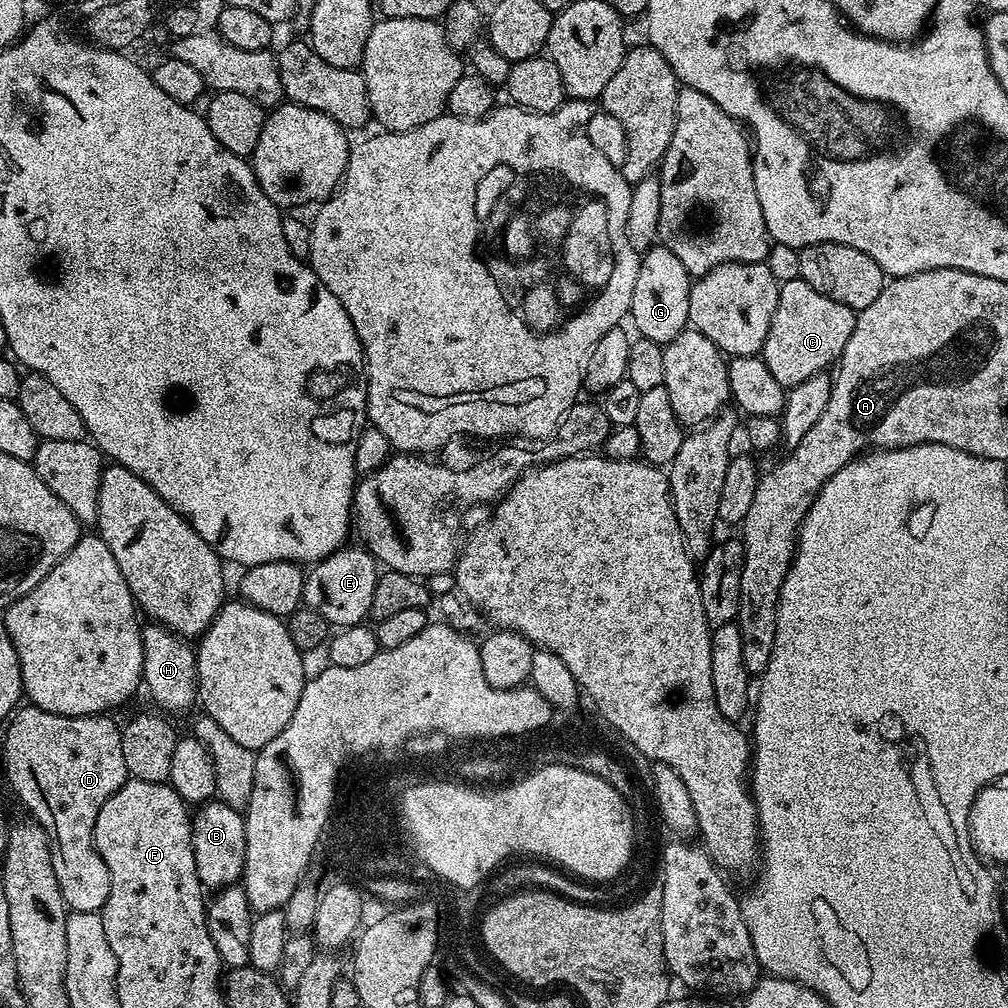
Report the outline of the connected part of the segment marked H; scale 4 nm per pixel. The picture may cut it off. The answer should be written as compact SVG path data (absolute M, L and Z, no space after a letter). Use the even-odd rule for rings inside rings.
M148 622L140 629L142 658L144 659L143 687L148 688L152 700L165 713L184 712L198 700L198 666L196 648L185 637L155 622Z

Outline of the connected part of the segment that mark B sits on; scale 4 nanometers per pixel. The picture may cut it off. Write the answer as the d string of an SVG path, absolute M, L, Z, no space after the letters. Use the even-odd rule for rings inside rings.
M218 798L199 805L192 816L192 845L198 878L205 889L219 890L237 883L246 862L246 826L241 809L226 806Z

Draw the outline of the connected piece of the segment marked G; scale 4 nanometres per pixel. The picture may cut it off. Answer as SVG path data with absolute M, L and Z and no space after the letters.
M653 246L640 257L638 283L634 285L634 302L630 313L631 323L636 323L639 335L655 344L666 345L689 327L690 290L693 277L688 275L686 266L674 258L670 249Z

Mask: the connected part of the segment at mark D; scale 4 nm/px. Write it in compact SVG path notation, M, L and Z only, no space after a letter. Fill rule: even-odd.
M24 706L7 721L8 729L4 732L4 776L13 794L28 807L27 815L46 830L54 858L54 874L58 874L62 898L73 912L100 912L110 894L110 870L96 849L94 822L98 822L98 810L106 806L106 798L130 778L126 758L122 758L122 728L112 718L108 714L59 716Z

